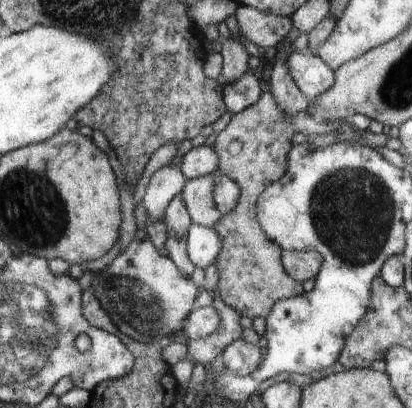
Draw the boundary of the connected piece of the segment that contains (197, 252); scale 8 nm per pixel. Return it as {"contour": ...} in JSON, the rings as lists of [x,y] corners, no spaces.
{"contour":[[[191,224],[188,227],[187,255],[193,265],[205,269],[215,262],[222,248],[222,239],[210,227]]]}

